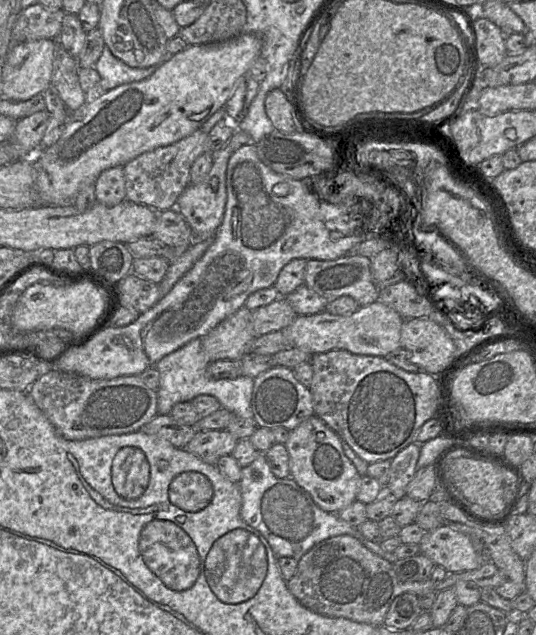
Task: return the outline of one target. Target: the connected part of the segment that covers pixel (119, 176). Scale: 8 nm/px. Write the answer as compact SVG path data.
M124 166L104 170L95 183L97 203L114 206L126 200L126 176Z

